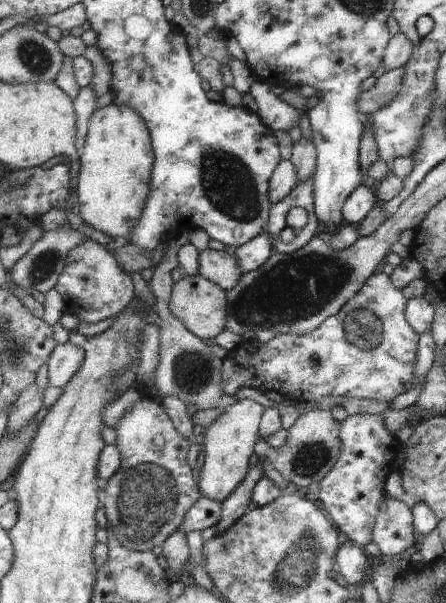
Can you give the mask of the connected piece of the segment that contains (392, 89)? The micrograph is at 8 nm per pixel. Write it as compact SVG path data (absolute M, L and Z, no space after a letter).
M403 68L386 71L376 79L373 87L359 95L357 99L359 111L369 115L389 105L395 99L395 95L401 91L401 83L403 83Z

